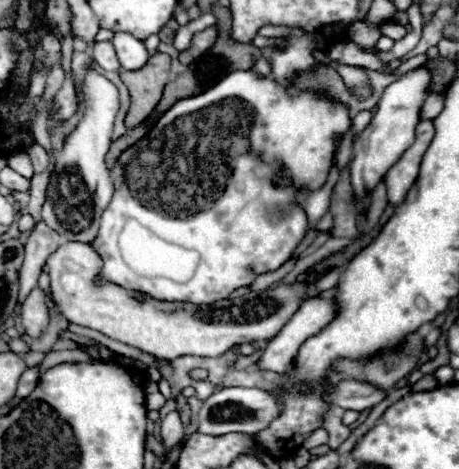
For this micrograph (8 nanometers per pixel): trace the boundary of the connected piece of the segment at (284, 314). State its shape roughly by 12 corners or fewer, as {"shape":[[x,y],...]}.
{"shape":[[65,243],[47,259],[69,323],[169,361],[269,341],[305,283],[215,307],[97,285],[101,257]]}

